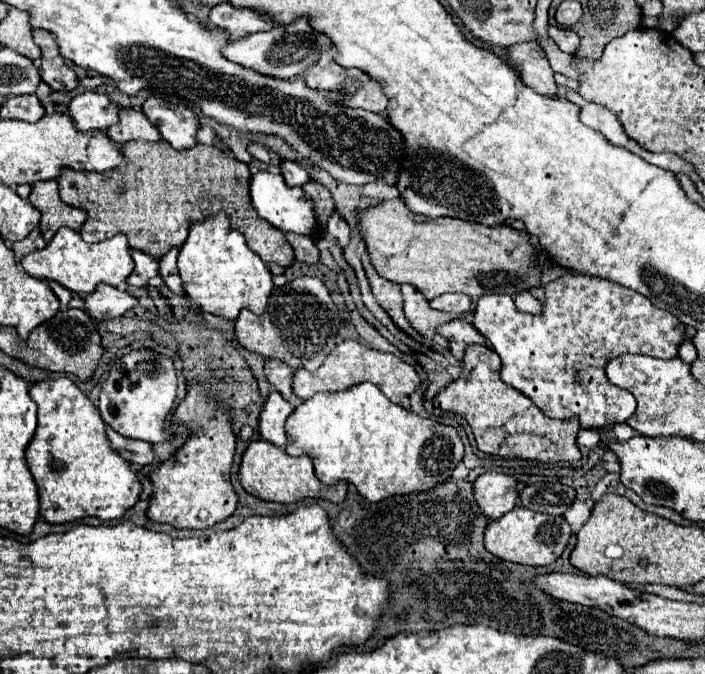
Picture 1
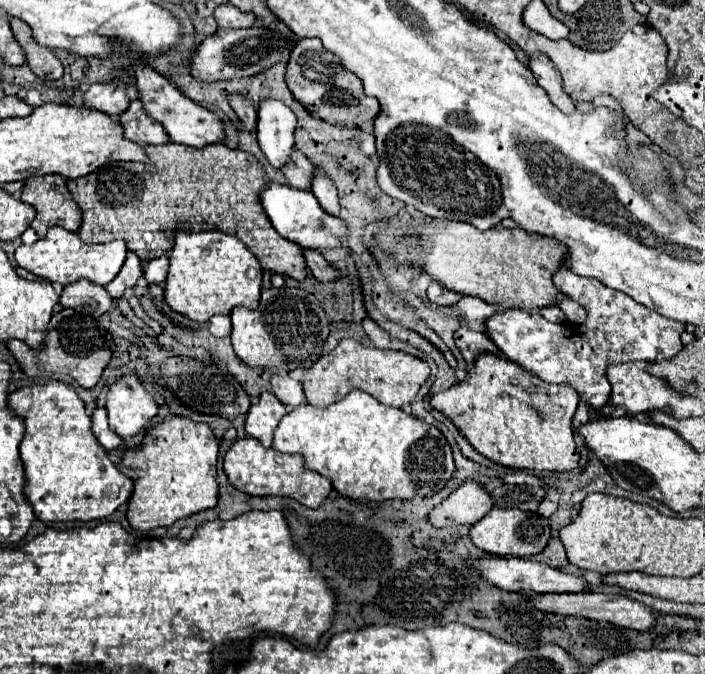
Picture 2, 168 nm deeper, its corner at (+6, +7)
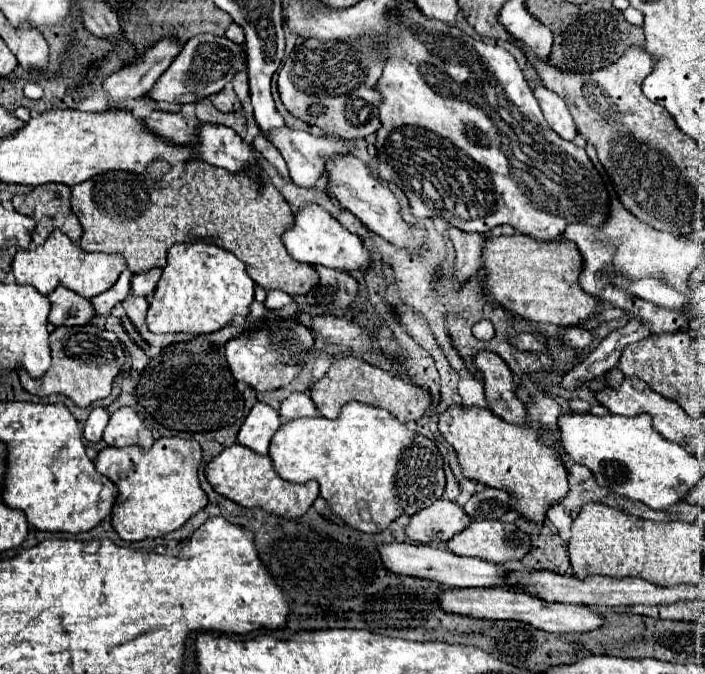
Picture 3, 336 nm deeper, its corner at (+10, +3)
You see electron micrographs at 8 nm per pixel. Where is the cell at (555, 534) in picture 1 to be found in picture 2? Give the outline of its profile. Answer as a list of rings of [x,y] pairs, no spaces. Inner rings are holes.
[[[492,508],[488,516],[484,516],[480,522],[476,522],[470,528],[470,538],[474,546],[496,556],[530,558],[546,548],[550,536],[552,536],[552,530],[550,530],[548,518],[540,516],[538,512],[524,512],[520,508]]]

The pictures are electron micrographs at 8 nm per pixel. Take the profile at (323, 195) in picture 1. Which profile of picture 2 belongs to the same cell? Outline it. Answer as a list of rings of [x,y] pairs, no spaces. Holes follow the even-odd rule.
[[[298,150],[292,152],[292,160],[282,168],[286,182],[292,184],[294,188],[302,188],[302,190],[310,190],[312,186],[312,178],[314,178],[314,166],[312,162]]]

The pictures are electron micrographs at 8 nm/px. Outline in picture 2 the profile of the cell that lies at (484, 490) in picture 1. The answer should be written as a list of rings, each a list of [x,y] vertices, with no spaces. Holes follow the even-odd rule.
[[[468,480],[458,486],[442,504],[430,512],[430,522],[436,528],[450,524],[476,524],[492,510],[492,496],[478,480]]]

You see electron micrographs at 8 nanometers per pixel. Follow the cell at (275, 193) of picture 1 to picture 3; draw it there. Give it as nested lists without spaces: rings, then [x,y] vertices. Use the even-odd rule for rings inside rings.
[[[308,204],[304,210],[300,210],[296,214],[296,224],[282,236],[284,246],[288,250],[288,254],[304,264],[310,266],[326,266],[326,268],[334,268],[334,270],[342,270],[342,272],[352,272],[352,270],[368,270],[372,268],[372,254],[366,250],[364,242],[348,232],[334,216],[330,216],[324,208],[316,206],[316,204]]]

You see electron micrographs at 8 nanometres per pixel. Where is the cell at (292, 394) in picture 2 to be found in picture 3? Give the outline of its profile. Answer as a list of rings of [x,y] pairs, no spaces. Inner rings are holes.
[[[294,392],[282,402],[280,416],[286,420],[294,420],[294,418],[302,418],[302,416],[318,416],[318,408],[316,408],[314,400],[310,398],[310,394]]]

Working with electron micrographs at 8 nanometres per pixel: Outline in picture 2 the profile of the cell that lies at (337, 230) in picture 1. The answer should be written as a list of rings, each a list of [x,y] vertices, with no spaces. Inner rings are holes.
[[[322,170],[314,172],[314,180],[312,180],[312,192],[318,198],[320,206],[324,208],[324,212],[328,212],[330,216],[338,216],[340,212],[340,202],[338,202],[338,192],[336,186],[332,184],[330,178],[326,178],[322,174]]]

